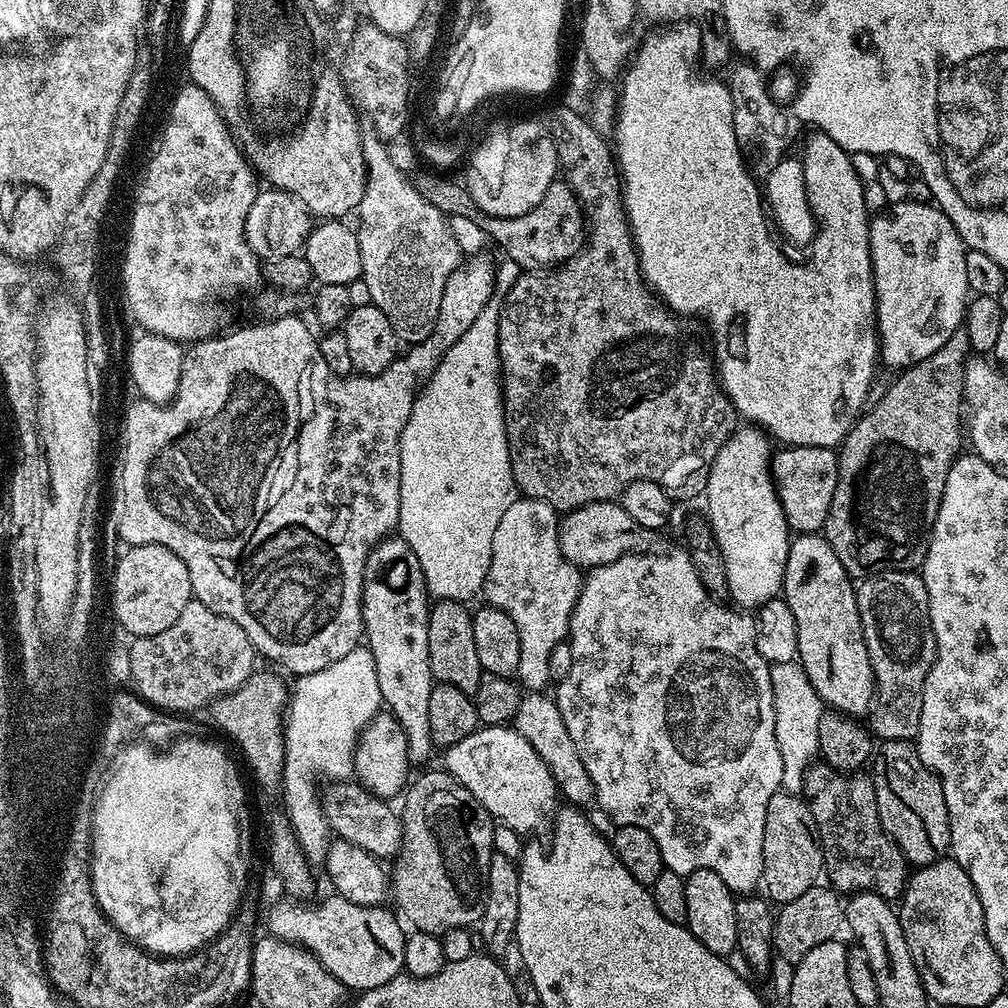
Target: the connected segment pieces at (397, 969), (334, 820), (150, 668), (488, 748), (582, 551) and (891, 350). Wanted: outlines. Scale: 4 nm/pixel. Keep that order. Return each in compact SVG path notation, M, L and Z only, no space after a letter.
M329 896L329 900L321 904L283 898L268 912L267 931L277 940L298 944L312 952L345 989L352 991L353 988L356 994L386 986L390 978L401 975L404 972L406 931L397 913L387 912L384 906L358 906L341 896Z
M332 782L327 785L328 789L322 792L322 807L324 817L328 820L329 829L339 839L350 842L362 850L366 850L381 862L391 861L400 855L400 844L404 841L404 825L401 817L391 808L392 804L387 799L380 799L366 789L359 782Z
M195 598L183 608L174 626L162 630L162 634L137 636L131 643L126 653L135 691L153 708L173 714L192 714L188 712L238 690L252 677L258 661L258 653L246 630L238 622L214 614L210 606L202 606Z
M503 724L481 726L474 734L462 738L462 742L443 749L442 756L443 771L450 773L462 786L466 786L466 790L470 790L470 794L474 794L474 798L482 802L493 821L505 824L524 838L528 838L531 832L549 831L558 811L558 785L546 762L538 758L534 746L530 746L530 742L526 742L526 738L522 738L522 734L518 734L515 727Z
M603 500L575 508L560 522L560 549L575 568L591 570L614 562L623 556L648 554L653 551L653 529L638 526L630 514L626 514L623 503Z
M907 198L901 204L889 203L870 220L870 258L876 291L876 331L880 338L879 359L888 368L903 370L930 358L950 338L961 331L965 309L970 301L966 282L966 249L964 239L954 230L954 222L946 218L935 203L923 204Z

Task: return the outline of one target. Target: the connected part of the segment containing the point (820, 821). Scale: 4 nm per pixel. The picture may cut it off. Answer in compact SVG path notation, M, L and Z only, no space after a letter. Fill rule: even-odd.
M823 762L813 763L804 779L803 797L814 814L820 844L824 848L824 867L831 887L840 894L861 890L877 892L896 902L908 885L910 865L902 849L886 834L876 805L876 782L871 775L836 772Z

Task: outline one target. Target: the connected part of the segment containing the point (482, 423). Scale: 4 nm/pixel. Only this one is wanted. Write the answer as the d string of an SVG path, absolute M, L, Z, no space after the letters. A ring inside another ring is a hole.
M501 259L501 264L496 268L496 289L492 292L490 302L474 318L474 326L446 350L446 354L440 359L440 364L432 372L432 376L419 389L414 406L410 410L410 418L400 435L400 522L398 525L398 535L401 540L406 541L410 550L418 558L422 566L424 581L429 593L436 600L459 600L461 602L471 601L471 596L481 591L484 586L484 579L490 570L492 561L492 547L494 546L494 530L498 530L498 521L502 519L502 514L506 514L506 506L510 506L512 501L517 499L518 489L512 477L512 463L510 462L510 450L508 449L508 435L506 434L506 422L504 421L504 393L500 382L500 355L498 354L498 318L500 317L500 305L504 302L504 296L514 286L516 279L522 275L522 269L518 262L510 259Z

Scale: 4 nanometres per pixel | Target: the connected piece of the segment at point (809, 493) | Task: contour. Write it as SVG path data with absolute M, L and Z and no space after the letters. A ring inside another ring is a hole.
M784 446L773 455L772 480L776 484L776 493L782 510L786 514L786 522L793 533L816 534L823 529L826 514L830 514L830 502L834 502L834 486L838 486L839 465L839 455L833 449L822 446L798 446L797 448Z

